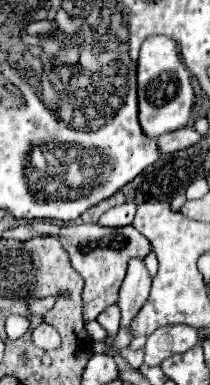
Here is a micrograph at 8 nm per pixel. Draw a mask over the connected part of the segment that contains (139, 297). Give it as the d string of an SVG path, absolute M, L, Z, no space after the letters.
M132 258L128 262L128 274L124 278L124 284L120 288L120 298L118 298L118 304L120 304L120 310L122 310L122 322L120 322L120 332L116 336L116 340L112 342L114 350L124 350L132 336L130 332L126 332L130 320L136 316L138 308L142 308L142 304L146 302L150 294L150 274L148 274L148 268L144 264L142 258Z

